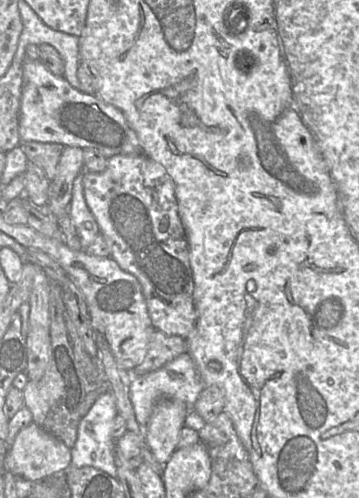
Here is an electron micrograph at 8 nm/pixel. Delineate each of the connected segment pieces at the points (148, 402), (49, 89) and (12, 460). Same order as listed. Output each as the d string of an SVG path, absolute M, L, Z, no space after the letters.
M188 352L181 354L155 371L133 376L130 384L130 400L137 422L145 427L155 404L162 398L177 399L192 408L204 387L195 363Z
M28 59L23 63L19 137L21 144L35 141L79 147L83 150L91 149L108 159L115 155L136 155L143 153L138 136L119 109L104 102L96 94L88 94L74 88L63 76L52 74L39 59Z
M35 423L24 427L17 433L9 444L4 459L6 472L31 482L59 476L71 466L71 448Z

